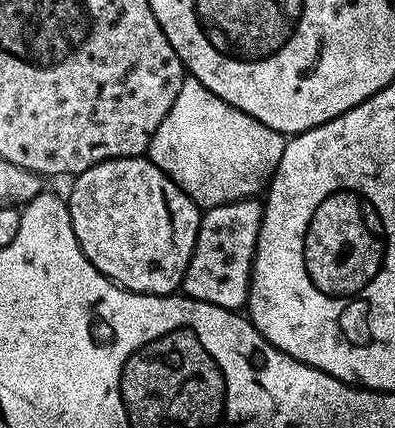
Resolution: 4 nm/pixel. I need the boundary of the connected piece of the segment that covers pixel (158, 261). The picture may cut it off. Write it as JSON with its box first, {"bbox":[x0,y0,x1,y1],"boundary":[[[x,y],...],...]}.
{"bbox":[66,157,201,295],"boundary":[[[136,157],[133,159],[110,159],[104,163],[93,165],[81,174],[74,176],[71,195],[66,196],[69,217],[73,221],[73,233],[77,233],[77,245],[81,245],[81,253],[89,257],[91,264],[106,277],[112,279],[118,287],[127,291],[135,291],[139,295],[173,295],[182,288],[185,269],[189,269],[189,261],[193,257],[193,249],[199,232],[201,209],[171,180],[164,171],[157,169],[150,158]]]}

